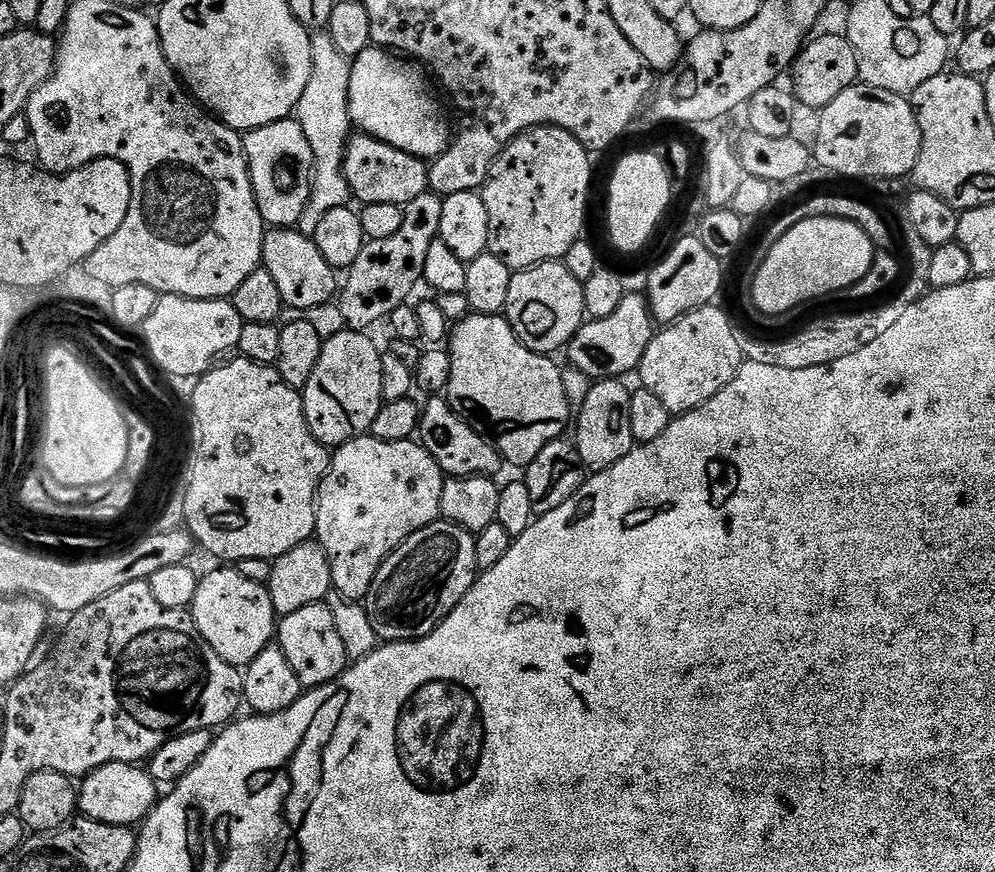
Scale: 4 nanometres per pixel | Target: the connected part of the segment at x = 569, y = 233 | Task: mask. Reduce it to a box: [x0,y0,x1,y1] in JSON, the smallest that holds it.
[482,124,592,270]

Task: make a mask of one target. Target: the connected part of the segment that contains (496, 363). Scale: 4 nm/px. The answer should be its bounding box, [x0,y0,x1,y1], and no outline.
[446,312,570,470]

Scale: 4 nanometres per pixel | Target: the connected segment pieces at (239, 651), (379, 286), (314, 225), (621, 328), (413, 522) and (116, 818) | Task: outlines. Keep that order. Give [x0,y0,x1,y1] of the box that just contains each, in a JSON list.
[[190,567,278,670],[338,190,444,332],[294,30,353,237],[566,291,654,381],[314,434,445,601],[78,762,158,825]]

